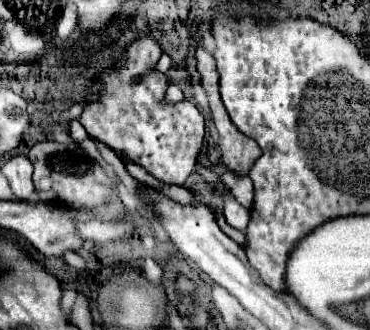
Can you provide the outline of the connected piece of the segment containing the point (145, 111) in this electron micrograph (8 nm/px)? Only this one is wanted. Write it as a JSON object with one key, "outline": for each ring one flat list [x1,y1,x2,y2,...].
{"outline":[[139,35,137,39,133,39,121,51,115,67,99,75,99,79,87,89,79,123,87,129,91,137,111,147,117,153,117,157,141,165,147,173,151,173,153,177,157,177,167,185,183,185,199,159,199,153,203,147,203,135,205,135,205,119,191,101,165,103,165,91,167,91,169,79,167,75,155,71,155,65,161,55,163,55,163,49,159,41,155,41,151,35]]}

